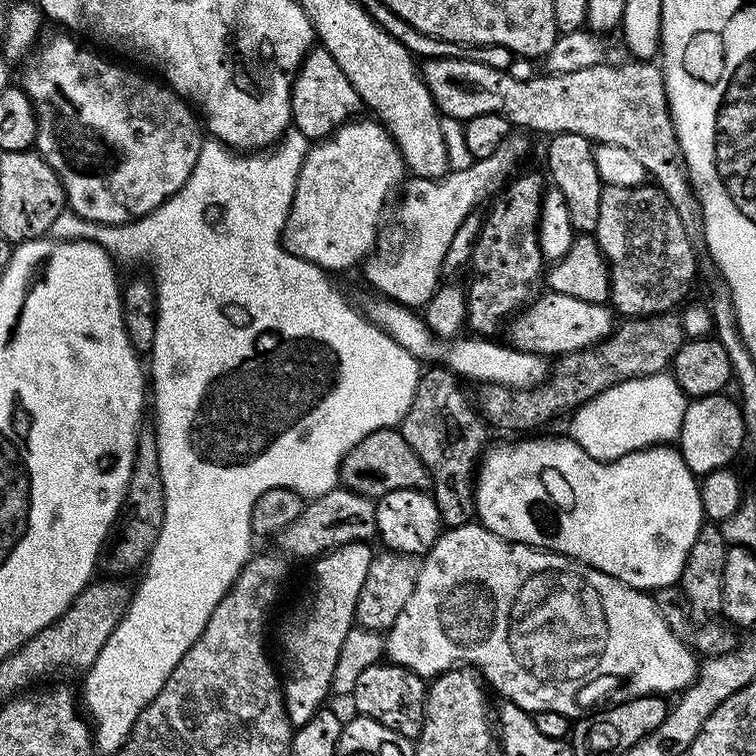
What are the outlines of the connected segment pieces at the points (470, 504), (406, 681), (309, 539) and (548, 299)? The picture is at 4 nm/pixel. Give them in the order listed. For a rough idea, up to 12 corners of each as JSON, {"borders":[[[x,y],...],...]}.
{"borders":[[[443,366],[398,429],[429,472],[441,525],[477,519],[490,425]],[[391,662],[358,678],[361,716],[409,738],[424,725],[425,681]],[[337,486],[276,535],[311,561],[375,536],[376,500]],[[551,290],[507,321],[507,343],[559,358],[614,331],[608,304]]]}

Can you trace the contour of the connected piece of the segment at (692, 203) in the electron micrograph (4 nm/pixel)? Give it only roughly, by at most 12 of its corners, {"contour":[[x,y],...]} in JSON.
{"contour":[[475,58],[423,61],[447,119],[630,150],[695,237],[663,71],[608,63],[518,82]]}

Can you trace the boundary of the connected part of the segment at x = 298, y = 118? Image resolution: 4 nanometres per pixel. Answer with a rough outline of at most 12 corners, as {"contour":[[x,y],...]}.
{"contour":[[324,48],[292,81],[292,124],[327,140],[360,95]]}

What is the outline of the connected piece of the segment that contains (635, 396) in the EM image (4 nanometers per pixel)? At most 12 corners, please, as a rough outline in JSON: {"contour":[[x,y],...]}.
{"contour":[[667,371],[571,413],[571,439],[617,460],[675,441],[689,401]]}

